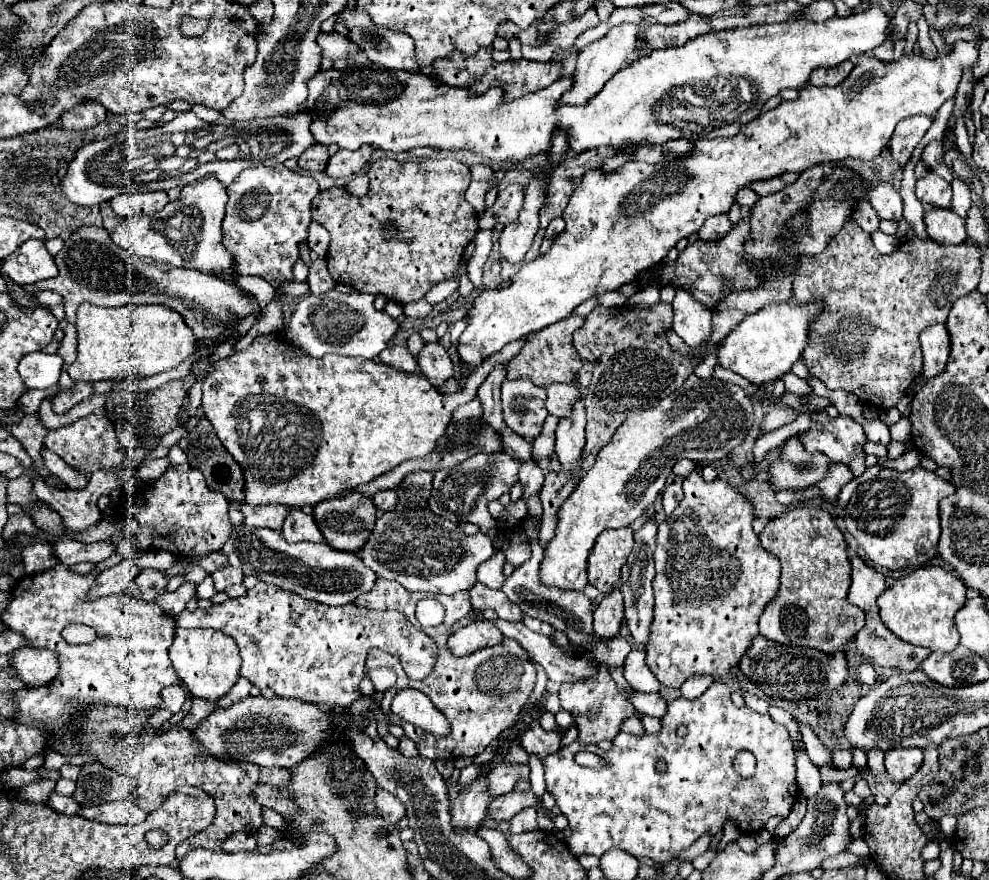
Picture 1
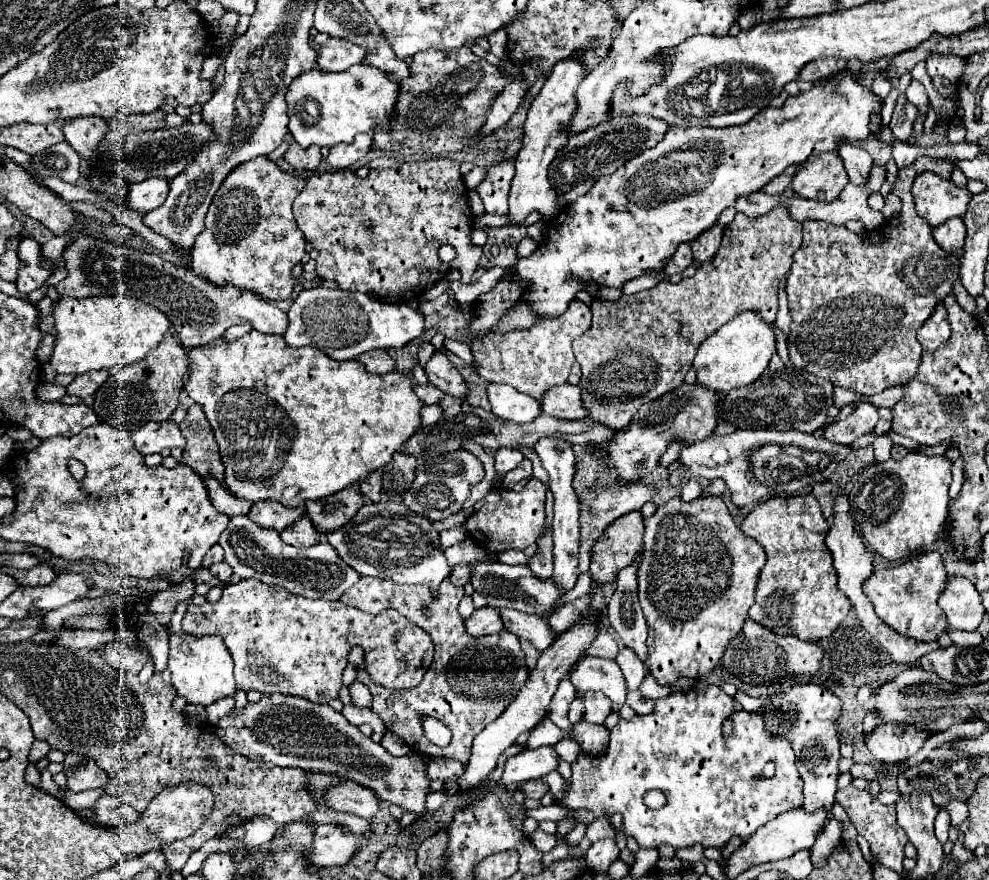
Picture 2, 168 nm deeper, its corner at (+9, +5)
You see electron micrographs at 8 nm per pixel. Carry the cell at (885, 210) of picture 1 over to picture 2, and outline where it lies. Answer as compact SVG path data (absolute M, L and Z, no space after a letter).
M846 143L842 145L838 155L844 161L850 183L856 187L862 187L870 179L870 169L872 169L872 157L868 155L868 151L864 151L854 143Z

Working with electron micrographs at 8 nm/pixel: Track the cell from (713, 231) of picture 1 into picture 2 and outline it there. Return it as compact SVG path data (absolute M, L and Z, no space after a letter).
M716 223L712 229L706 229L704 233L700 233L700 237L696 237L694 243L690 243L694 253L694 263L706 263L718 251L722 231L724 231L722 227L724 227L722 223Z

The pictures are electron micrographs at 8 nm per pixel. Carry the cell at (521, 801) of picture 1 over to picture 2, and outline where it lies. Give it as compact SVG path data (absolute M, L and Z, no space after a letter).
M534 779L534 781L526 781L522 785L522 793L526 799L542 799L542 795L548 791L548 785L542 779Z

